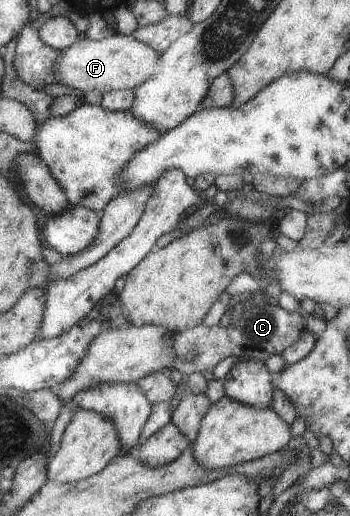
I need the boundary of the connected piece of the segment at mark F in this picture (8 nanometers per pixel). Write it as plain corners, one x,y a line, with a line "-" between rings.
112,33
100,41
79,39
70,47
61,49
56,57
56,63
52,65
52,77
56,79
56,83
80,89
83,93
98,90
103,94
114,90
133,89
154,75
158,59
158,51
140,43
132,35

